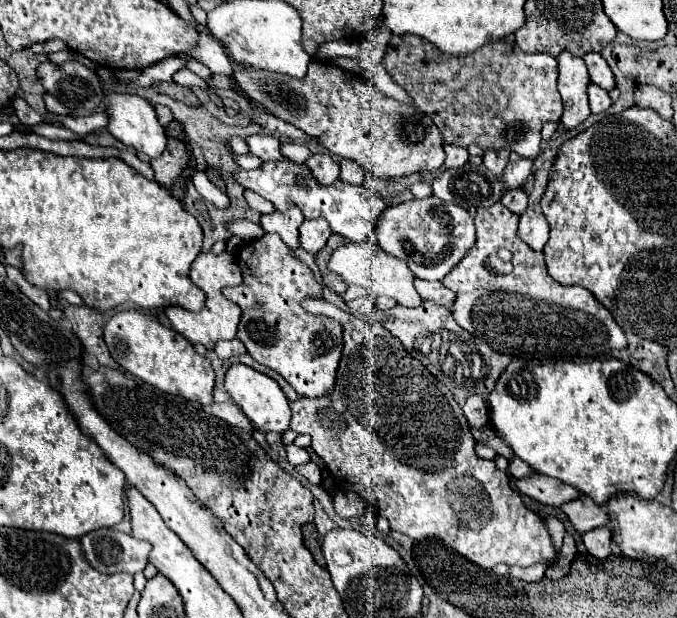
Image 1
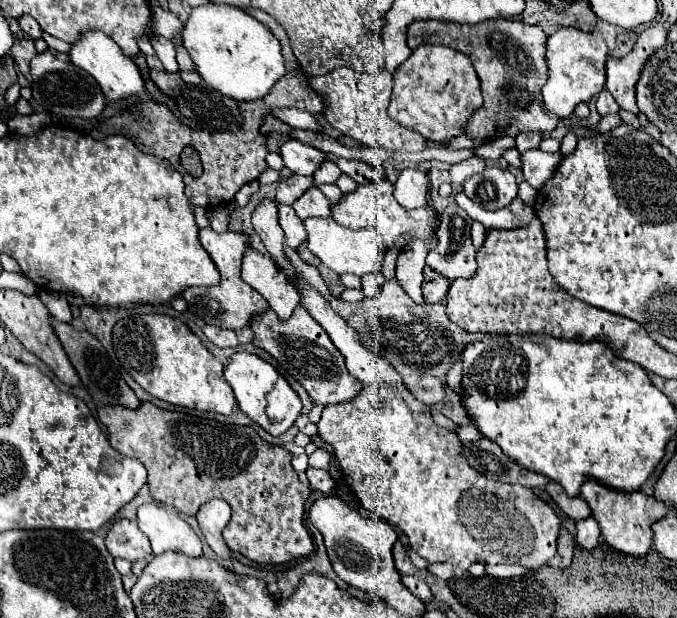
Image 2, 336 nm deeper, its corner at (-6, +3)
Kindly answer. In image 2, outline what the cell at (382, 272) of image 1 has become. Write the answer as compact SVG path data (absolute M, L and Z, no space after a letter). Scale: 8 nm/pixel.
M309 218L305 220L307 230L307 244L309 250L333 272L337 274L355 274L365 276L369 272L377 272L383 266L383 256L387 252L383 238L377 234L377 230L349 230L341 224L337 224L333 218Z

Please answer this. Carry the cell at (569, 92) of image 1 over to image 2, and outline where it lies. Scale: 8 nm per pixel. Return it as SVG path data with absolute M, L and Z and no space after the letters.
M563 26L559 32L547 38L547 64L551 74L542 88L543 102L545 108L549 108L559 118L570 117L577 104L589 102L597 92L605 88L607 46L597 32L583 34L581 30Z

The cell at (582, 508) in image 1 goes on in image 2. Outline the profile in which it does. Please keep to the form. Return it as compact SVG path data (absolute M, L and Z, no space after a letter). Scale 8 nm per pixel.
M549 482L547 484L547 492L549 496L555 500L555 504L573 520L585 520L591 516L591 508L587 506L587 502L577 496L577 498L571 498L567 496L567 492L563 490L563 486L559 486L557 482Z

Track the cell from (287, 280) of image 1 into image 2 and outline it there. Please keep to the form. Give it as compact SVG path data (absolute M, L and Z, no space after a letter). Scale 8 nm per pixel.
M301 304L295 308L295 314L291 314L287 320L279 320L277 314L269 308L267 312L255 314L249 326L255 334L253 344L269 352L275 360L283 362L293 372L291 376L309 392L309 396L317 404L327 406L347 402L361 390L359 382L355 382L355 378L349 376L341 352L335 348L327 332L313 320L313 316Z

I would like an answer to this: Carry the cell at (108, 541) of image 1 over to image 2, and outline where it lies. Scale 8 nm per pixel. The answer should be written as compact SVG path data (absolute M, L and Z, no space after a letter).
M119 520L105 536L105 546L113 558L135 562L151 554L149 538L137 528L135 520Z

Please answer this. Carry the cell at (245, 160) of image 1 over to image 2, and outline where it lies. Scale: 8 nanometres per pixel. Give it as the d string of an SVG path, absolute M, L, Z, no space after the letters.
M279 204L277 210L279 210L279 224L281 224L281 228L285 230L287 246L297 248L297 246L307 238L307 234L305 234L305 226L303 226L303 220L295 214L293 206Z

